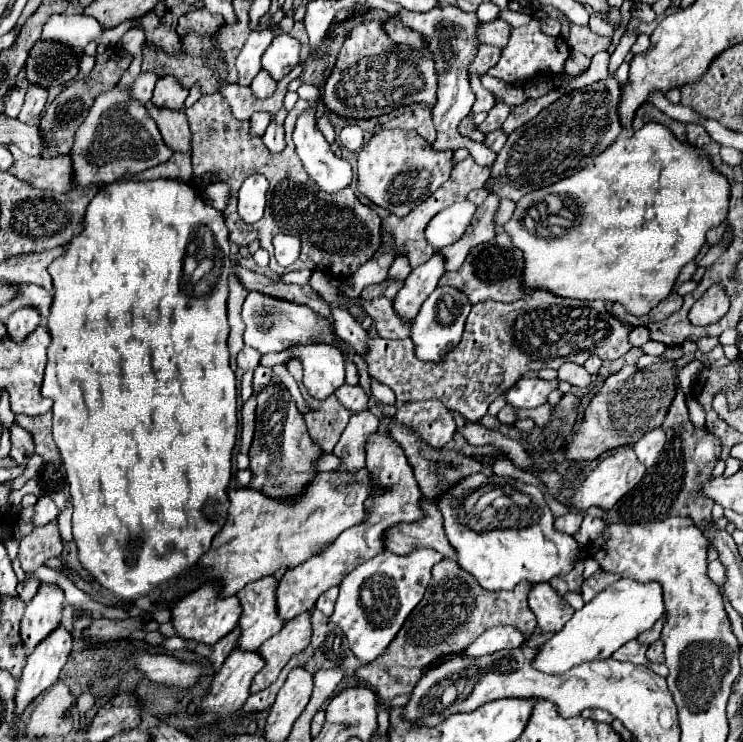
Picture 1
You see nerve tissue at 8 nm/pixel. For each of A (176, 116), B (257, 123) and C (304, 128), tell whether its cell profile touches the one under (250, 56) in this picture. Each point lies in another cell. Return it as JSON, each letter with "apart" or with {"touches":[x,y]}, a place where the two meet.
{"A":"apart","B":"apart","C":"apart"}

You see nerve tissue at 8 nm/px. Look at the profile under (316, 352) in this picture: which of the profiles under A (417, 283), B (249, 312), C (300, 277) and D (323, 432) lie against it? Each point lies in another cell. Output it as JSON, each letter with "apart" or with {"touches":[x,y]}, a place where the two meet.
{"A":"apart","B":{"touches":[299,344]},"C":"apart","D":{"touches":[318,399]}}

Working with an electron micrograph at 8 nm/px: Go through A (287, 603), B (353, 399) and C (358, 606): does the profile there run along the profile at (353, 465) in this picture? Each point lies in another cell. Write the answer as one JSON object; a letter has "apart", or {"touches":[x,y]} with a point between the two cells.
{"A":{"touches":[364,446]},"B":{"touches":[360,411]},"C":"apart"}

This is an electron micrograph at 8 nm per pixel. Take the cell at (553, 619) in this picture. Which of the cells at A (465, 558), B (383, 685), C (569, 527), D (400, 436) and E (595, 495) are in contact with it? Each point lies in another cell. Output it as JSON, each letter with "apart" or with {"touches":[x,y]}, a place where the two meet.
{"A":{"touches":[541,581]},"B":{"touches":[529,606]},"C":"apart","D":"apart","E":"apart"}

